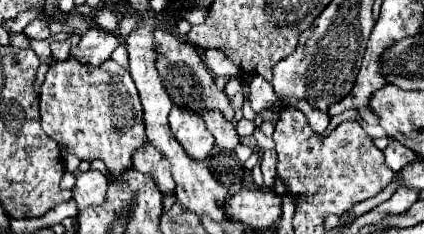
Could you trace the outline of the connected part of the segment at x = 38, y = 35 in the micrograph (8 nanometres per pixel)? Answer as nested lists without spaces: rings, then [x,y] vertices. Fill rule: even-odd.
[[[31,21],[23,29],[23,35],[27,35],[29,39],[45,39],[45,37],[49,37],[49,27],[45,21]]]

